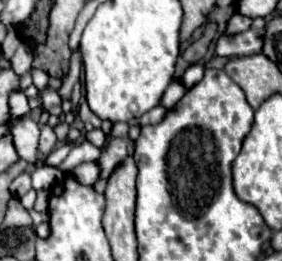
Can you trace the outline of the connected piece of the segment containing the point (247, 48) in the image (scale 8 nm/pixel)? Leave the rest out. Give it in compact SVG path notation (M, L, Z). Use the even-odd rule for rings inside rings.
M264 17L254 19L252 27L244 33L236 35L220 35L216 43L216 55L218 57L244 57L244 55L254 55L262 51L262 39L260 31L264 31Z

